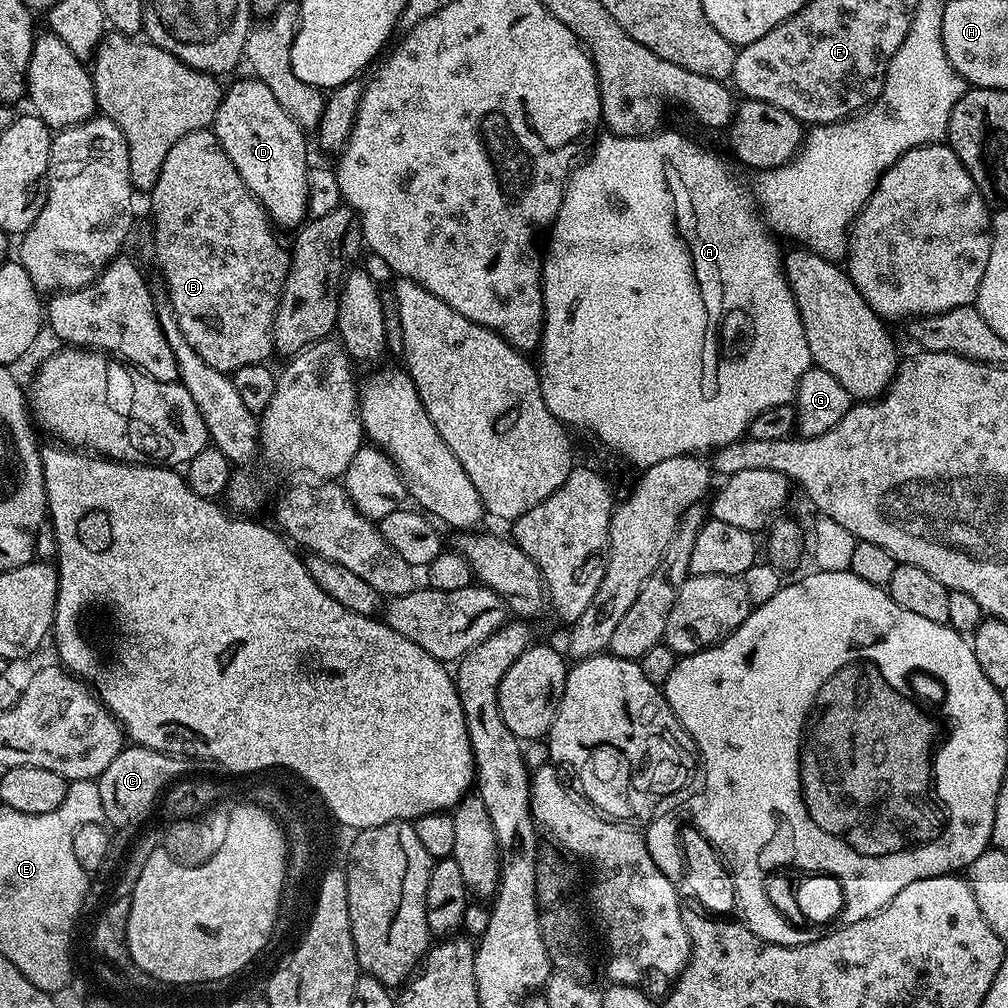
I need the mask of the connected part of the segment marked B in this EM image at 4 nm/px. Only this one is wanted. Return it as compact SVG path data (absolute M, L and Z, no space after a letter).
M194 130L194 134L186 134L186 138L178 138L170 146L150 199L152 224L156 227L152 232L156 264L168 287L167 303L178 318L182 334L186 334L186 342L198 350L202 362L219 372L231 374L242 366L265 363L274 352L272 327L280 291L292 265L292 253L276 237L277 229L268 211L250 194L246 182L242 182L242 174L234 170L234 162L222 150L215 131Z

